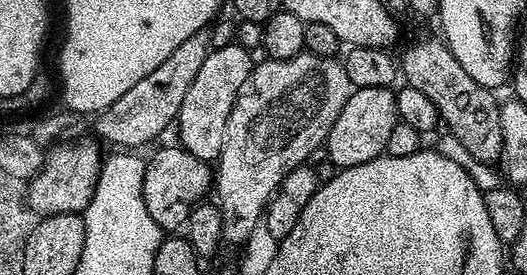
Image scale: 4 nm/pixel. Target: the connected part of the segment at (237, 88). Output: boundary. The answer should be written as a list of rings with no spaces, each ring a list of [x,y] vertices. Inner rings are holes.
[[[234,41],[226,48],[210,50],[207,61],[199,68],[195,81],[191,81],[191,89],[183,97],[183,105],[179,105],[179,113],[175,120],[175,132],[180,146],[187,153],[206,161],[216,161],[221,157],[223,141],[227,133],[227,117],[231,117],[231,109],[235,101],[246,90],[249,75],[255,66],[254,56]]]

